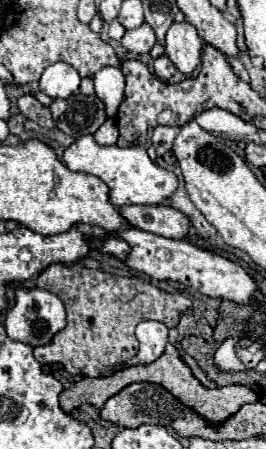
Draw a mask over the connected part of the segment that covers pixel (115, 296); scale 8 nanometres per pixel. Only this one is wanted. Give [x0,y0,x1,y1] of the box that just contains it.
[34,263,192,377]

